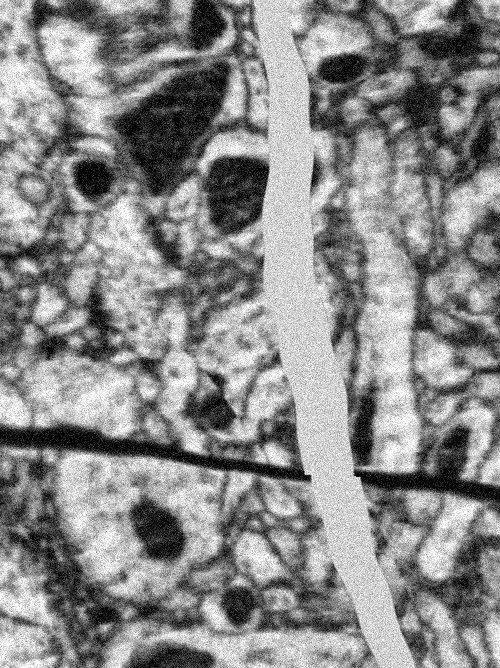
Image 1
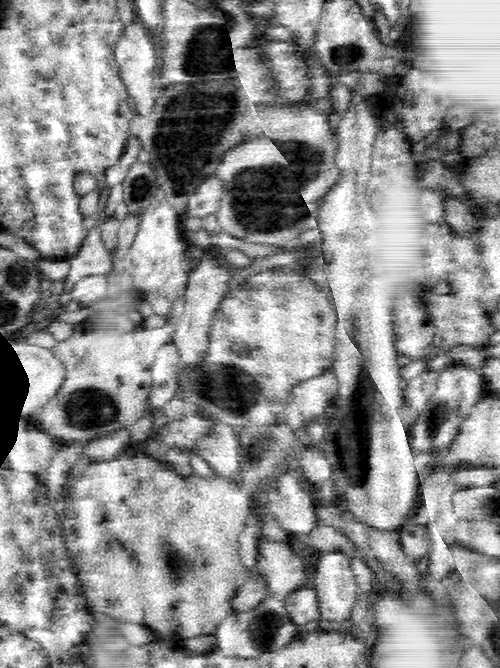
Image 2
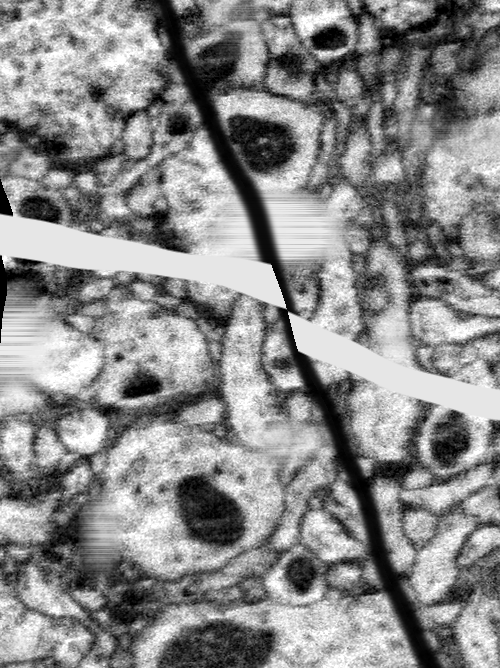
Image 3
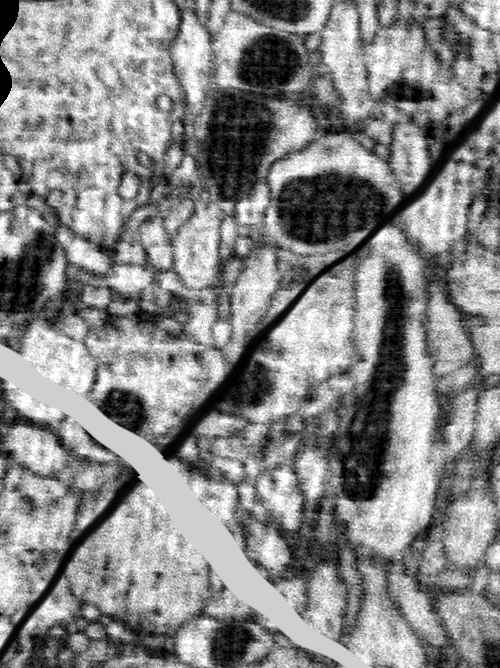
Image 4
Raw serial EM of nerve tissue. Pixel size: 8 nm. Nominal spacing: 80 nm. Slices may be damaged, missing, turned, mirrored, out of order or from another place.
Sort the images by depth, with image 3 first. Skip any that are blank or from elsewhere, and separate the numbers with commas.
3, 1, 2, 4

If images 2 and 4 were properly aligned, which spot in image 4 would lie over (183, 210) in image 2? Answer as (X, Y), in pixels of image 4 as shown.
(233, 217)

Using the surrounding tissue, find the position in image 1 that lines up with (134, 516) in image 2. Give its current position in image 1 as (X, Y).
(119, 490)

